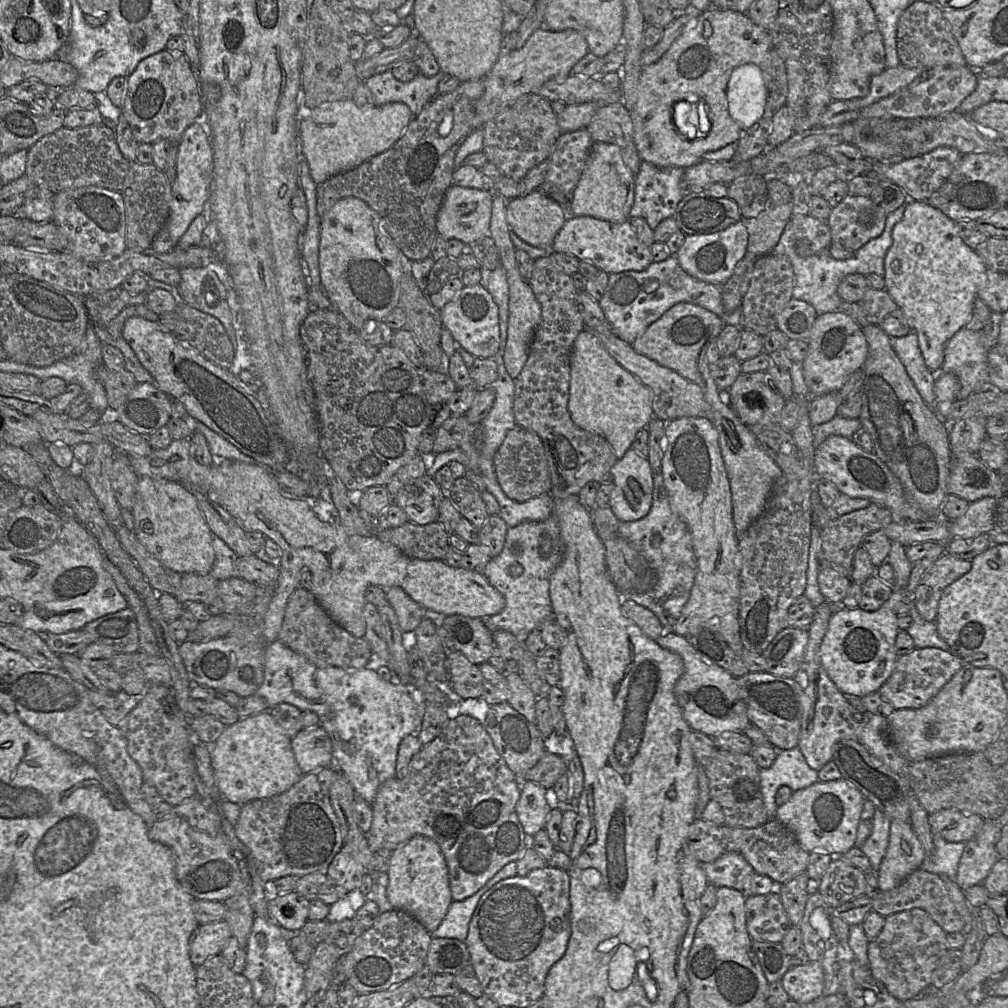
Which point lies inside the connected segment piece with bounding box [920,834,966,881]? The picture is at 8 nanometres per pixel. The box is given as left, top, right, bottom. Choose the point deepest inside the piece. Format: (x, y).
(944, 860)

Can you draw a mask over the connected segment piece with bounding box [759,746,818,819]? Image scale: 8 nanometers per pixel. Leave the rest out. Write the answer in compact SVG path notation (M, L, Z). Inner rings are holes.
M799 747L777 750L777 757L769 768L759 771L763 802L769 819L775 819L775 801L779 787L788 786L793 792L818 781L818 772L812 769Z

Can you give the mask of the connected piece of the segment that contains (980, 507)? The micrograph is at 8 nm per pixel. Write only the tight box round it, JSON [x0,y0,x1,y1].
[950,497,998,538]

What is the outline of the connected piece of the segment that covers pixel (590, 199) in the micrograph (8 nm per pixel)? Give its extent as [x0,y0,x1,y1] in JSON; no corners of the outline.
[569,142,635,223]

